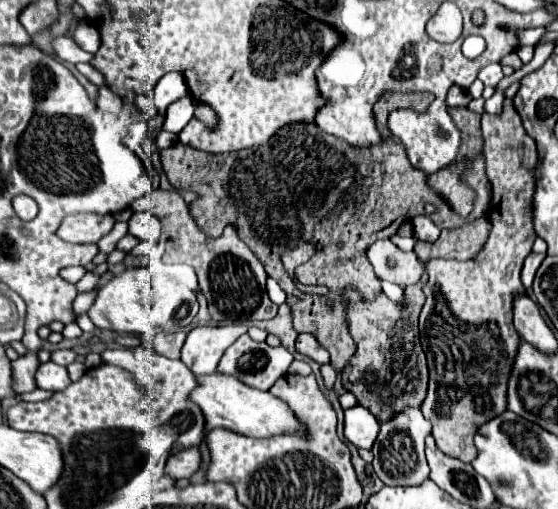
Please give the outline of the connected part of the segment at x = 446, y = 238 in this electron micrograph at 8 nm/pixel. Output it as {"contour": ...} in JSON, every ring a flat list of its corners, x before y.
{"contour":[[478,218,474,222,464,224,462,228,444,229,435,242,418,240,412,232,416,244,414,252,418,258,445,258,467,260,482,248,482,240,490,234,490,222,486,218]]}

